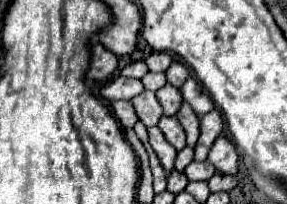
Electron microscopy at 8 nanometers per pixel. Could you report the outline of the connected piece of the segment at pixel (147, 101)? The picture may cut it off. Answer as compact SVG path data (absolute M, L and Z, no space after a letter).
M143 91L139 93L139 97L133 97L131 99L131 105L139 117L139 121L145 125L145 127L151 127L151 125L157 125L159 117L163 115L163 109L155 97L153 91Z

